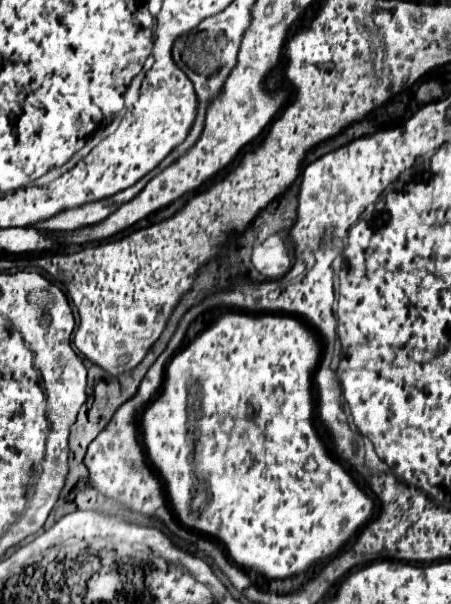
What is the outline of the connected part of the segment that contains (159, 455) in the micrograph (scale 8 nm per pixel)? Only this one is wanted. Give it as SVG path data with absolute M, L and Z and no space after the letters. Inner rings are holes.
M229 312L229 314L221 316L215 326L209 326L205 332L201 332L185 350L181 350L171 360L171 364L165 370L165 382L163 382L159 398L155 402L151 402L141 416L141 430L143 430L145 444L147 444L147 454L155 466L155 470L163 478L169 502L171 502L175 514L179 516L181 524L189 530L197 530L197 532L207 534L207 536L219 540L221 544L225 544L225 550L231 556L231 560L237 566L241 566L243 570L255 570L269 578L283 580L283 578L291 578L295 574L303 574L313 564L321 562L321 558L333 556L347 544L349 538L353 538L357 534L359 528L363 528L363 524L371 518L371 512L373 512L371 500L363 496L363 492L353 482L353 478L343 470L343 466L329 456L329 450L325 448L323 440L319 438L319 434L313 426L313 408L315 406L313 406L313 392L311 392L311 380L313 380L311 376L317 368L319 352L321 352L319 338L315 336L315 332L311 332L311 328L307 328L297 318L283 316L283 314L239 314L239 312L233 314L233 312ZM259 434L263 438L265 438L265 434L269 434L271 440L259 440Z

